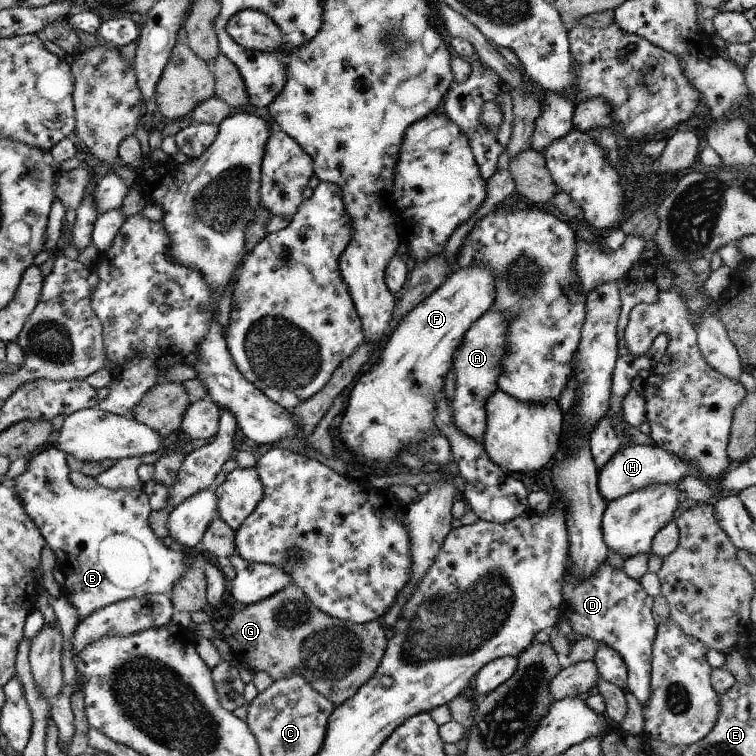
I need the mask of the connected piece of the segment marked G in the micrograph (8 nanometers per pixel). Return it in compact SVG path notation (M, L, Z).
M290 584L264 600L240 607L227 620L220 637L228 643L235 663L248 664L254 672L268 672L274 681L298 674L337 706L352 698L374 676L384 656L389 634L378 621L356 624L324 614L308 600L300 586Z

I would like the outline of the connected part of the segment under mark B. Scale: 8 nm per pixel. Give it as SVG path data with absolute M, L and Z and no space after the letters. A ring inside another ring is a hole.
M52 446L51 448L46 448L46 450L38 451L28 458L27 468L25 472L16 476L10 483L15 491L18 493L20 500L23 500L23 504L26 506L26 511L28 516L31 517L33 521L38 525L40 532L43 532L44 540L48 540L48 546L50 549L57 554L57 565L56 568L62 571L62 575L66 578L66 593L65 596L68 602L76 608L78 616L80 619L90 616L92 612L99 611L100 608L107 607L109 604L132 598L139 597L147 594L170 594L176 580L186 572L186 558L183 552L176 552L172 548L168 548L161 538L158 538L154 534L154 530L150 528L149 523L149 513L150 513L150 503L148 502L148 496L142 490L110 490L109 488L104 488L102 485L96 486L96 488L84 488L81 490L75 487L70 481L68 476L70 470L69 466L66 465L66 456L64 452L60 452L60 449Z

